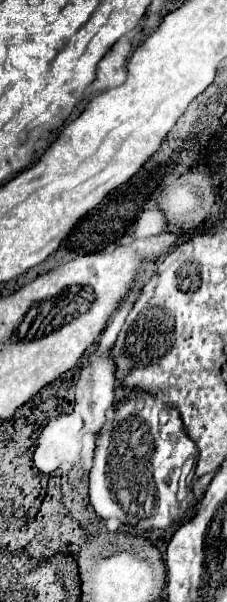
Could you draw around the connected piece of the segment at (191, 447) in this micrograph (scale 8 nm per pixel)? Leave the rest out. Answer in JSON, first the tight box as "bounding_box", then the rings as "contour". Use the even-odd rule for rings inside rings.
{"bounding_box":[90,392,198,530],"contour":[[[132,392],[114,404],[110,422],[96,436],[94,466],[90,470],[90,504],[104,520],[120,518],[128,526],[144,520],[144,530],[166,530],[196,500],[192,492],[194,466],[190,482],[182,474],[188,456],[198,456],[198,448],[188,438],[180,412],[152,394]],[[174,510],[180,510],[180,514],[174,516]]]}

